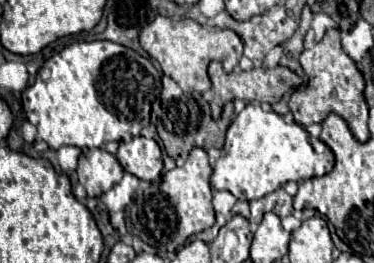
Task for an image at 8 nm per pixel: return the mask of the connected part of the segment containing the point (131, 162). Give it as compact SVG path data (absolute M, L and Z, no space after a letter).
M135 137L131 141L121 141L115 157L119 159L121 167L127 173L143 181L157 181L161 177L163 161L161 161L161 149L155 143L155 139Z

